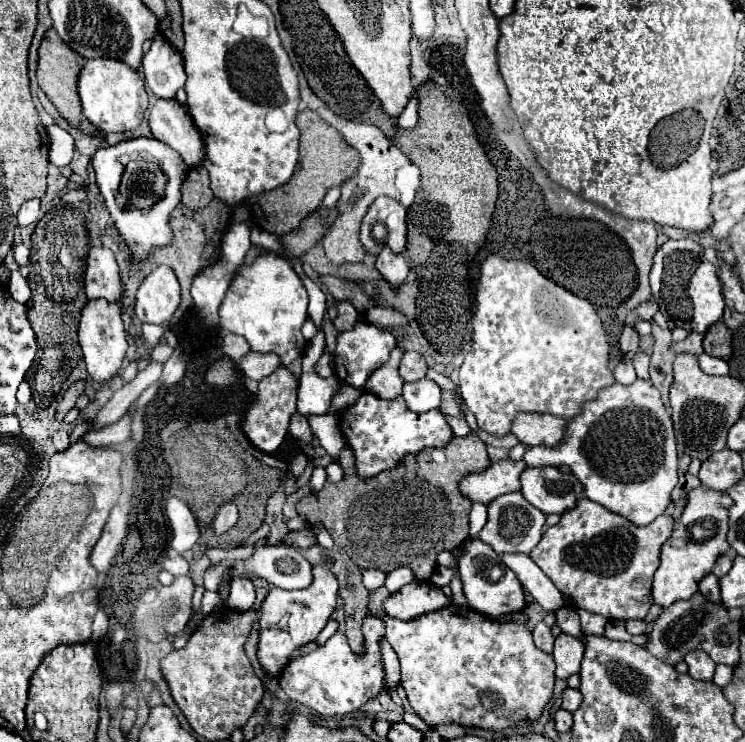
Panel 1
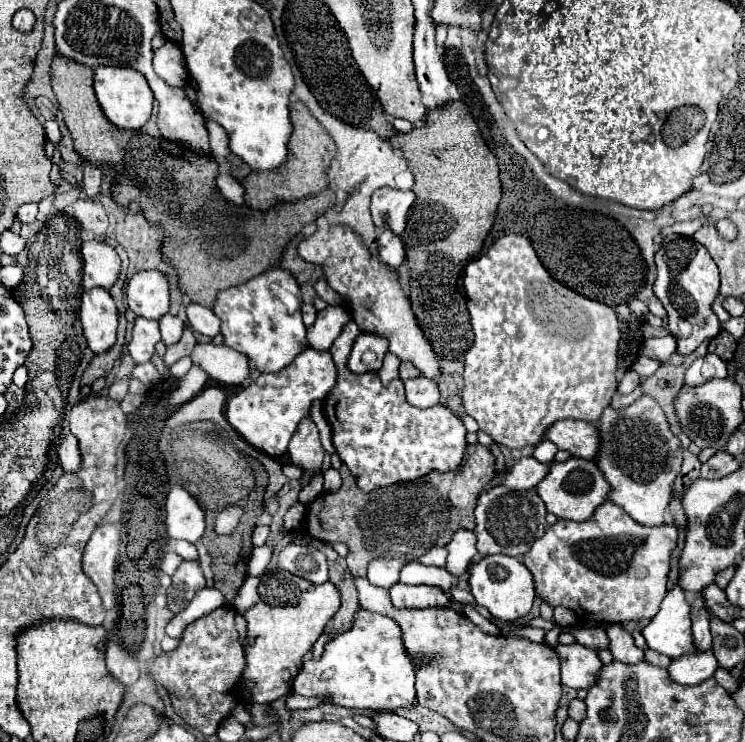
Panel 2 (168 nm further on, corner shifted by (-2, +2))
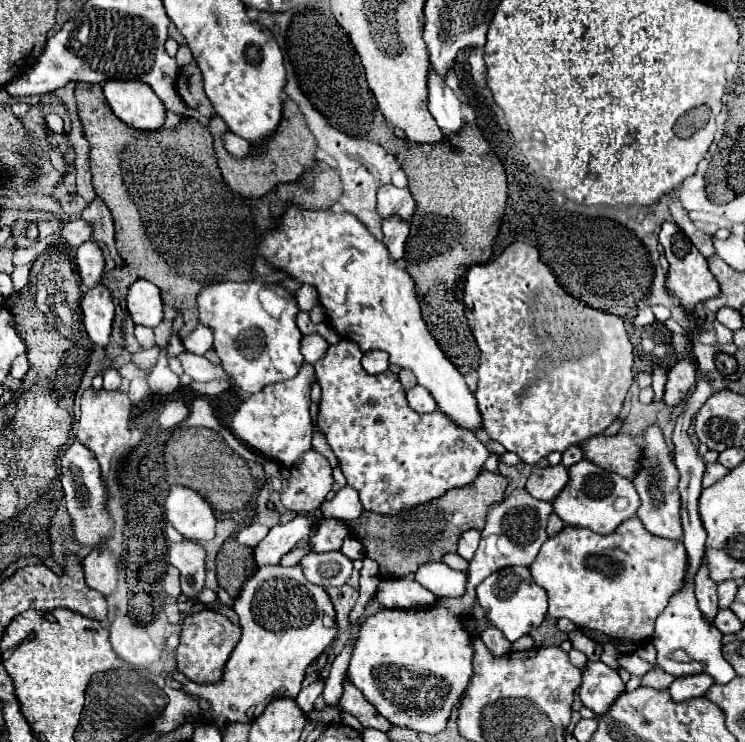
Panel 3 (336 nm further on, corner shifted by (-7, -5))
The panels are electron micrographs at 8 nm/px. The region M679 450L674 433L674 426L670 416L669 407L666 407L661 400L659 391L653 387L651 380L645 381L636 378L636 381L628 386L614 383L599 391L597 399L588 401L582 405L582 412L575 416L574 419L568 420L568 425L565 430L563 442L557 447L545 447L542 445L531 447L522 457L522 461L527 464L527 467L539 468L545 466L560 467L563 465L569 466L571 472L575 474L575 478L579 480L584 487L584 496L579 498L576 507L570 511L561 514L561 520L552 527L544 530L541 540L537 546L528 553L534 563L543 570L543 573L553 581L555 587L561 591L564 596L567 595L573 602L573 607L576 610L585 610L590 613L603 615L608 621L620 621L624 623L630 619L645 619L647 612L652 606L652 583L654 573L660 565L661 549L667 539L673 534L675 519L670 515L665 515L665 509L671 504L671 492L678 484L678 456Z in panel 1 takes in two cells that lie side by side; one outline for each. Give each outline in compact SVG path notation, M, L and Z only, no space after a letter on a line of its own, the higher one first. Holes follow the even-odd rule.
M636 378L636 381L628 386L621 385L620 383L614 383L605 387L603 390L599 391L597 399L588 401L582 405L582 412L580 415L575 416L574 419L568 420L568 425L565 430L565 436L563 442L557 447L545 447L542 445L531 447L526 451L525 455L522 457L522 461L527 464L527 467L539 468L545 466L560 467L563 465L569 466L571 472L575 474L575 478L579 480L584 487L584 496L600 503L609 511L613 513L618 513L633 523L633 525L638 527L644 527L650 525L651 522L654 522L654 519L657 519L660 515L665 513L665 509L671 504L671 492L675 489L675 486L678 484L678 456L679 450L676 441L676 435L674 433L674 426L670 416L669 407L666 407L661 400L659 391L656 387L653 387L651 380L645 381L643 379Z
M586 496L579 498L576 507L561 514L560 519L556 525L544 530L537 546L528 553L533 562L553 581L561 594L571 599L574 609L603 615L608 621L644 620L652 606L652 583L660 565L661 549L673 534L675 519L663 514L650 525L638 527Z

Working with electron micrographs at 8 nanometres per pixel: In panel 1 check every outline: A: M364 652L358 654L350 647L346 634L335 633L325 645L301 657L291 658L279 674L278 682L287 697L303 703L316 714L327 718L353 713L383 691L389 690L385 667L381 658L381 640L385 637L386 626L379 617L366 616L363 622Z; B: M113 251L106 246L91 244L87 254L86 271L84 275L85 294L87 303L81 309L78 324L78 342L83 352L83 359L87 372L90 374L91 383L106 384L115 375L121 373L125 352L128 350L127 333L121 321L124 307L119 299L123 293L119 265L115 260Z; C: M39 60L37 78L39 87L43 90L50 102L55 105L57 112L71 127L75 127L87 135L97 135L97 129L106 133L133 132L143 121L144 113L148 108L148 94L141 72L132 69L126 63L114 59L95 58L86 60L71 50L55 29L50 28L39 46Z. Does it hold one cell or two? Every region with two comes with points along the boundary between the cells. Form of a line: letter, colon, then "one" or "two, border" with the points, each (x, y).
A: one
B: two, border (88, 300), (101, 297), (109, 301), (119, 301)
C: two, border (86, 60), (79, 71), (75, 85), (78, 90), (82, 114), (96, 129)

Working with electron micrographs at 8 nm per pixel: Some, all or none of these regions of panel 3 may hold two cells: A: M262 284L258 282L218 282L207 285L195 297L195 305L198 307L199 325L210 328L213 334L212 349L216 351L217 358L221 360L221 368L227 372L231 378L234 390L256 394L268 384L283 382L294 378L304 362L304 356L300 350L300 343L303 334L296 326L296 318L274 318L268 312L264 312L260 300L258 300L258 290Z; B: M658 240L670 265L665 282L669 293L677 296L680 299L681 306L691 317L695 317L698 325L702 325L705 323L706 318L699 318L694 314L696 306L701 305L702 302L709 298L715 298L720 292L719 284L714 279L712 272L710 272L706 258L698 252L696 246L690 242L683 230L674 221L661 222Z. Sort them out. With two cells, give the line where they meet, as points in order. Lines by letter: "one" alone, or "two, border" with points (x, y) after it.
A: one
B: one

